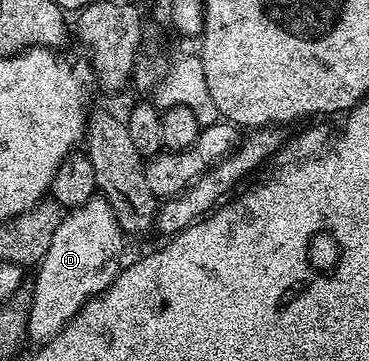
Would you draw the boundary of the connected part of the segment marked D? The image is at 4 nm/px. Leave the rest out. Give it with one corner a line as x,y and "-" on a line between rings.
94,194
82,205
70,207
62,215
59,230
55,230
55,234
51,238
51,246
47,246
47,254
41,259
41,263
36,265
37,277
34,278
33,284
31,283
33,297
29,307
29,326
27,329
30,341
32,339
37,340
33,342
54,340
86,302
94,300
96,296
106,292
123,267
121,251
124,250
125,243
127,243
126,237
122,233
111,206
100,194

